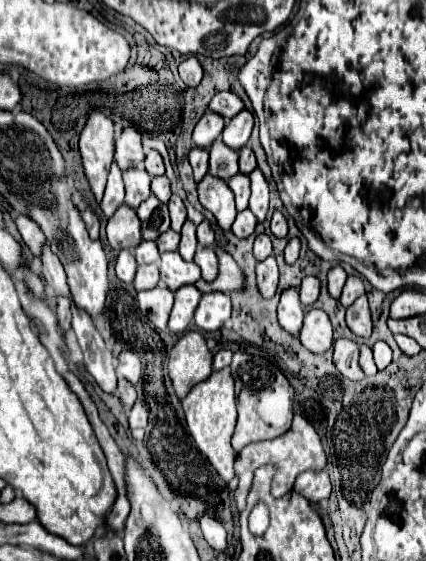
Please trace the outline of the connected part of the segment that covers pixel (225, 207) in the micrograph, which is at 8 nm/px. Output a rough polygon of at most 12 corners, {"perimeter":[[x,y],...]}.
{"perimeter":[[206,175],[198,183],[202,207],[224,231],[236,217],[228,183]]}

